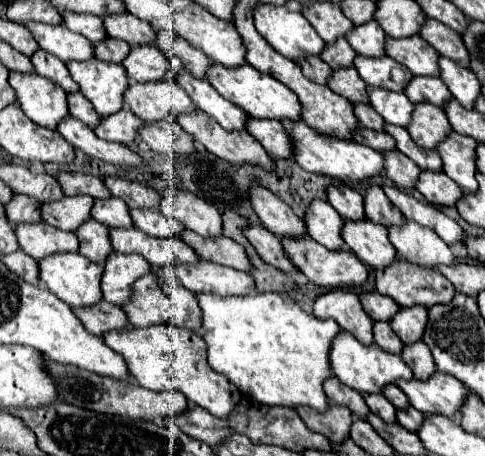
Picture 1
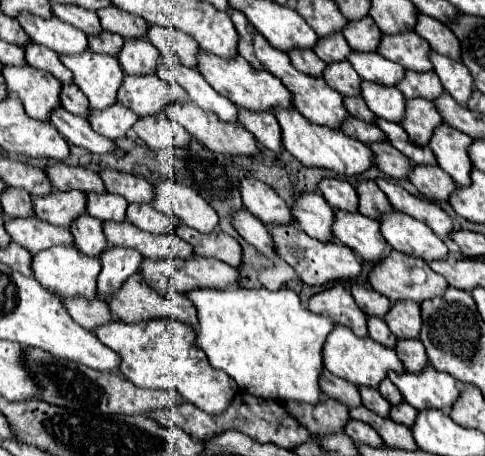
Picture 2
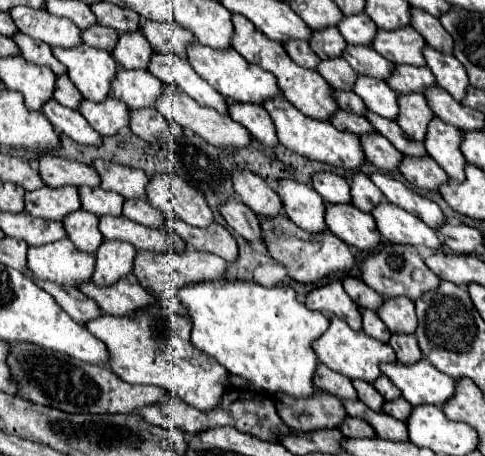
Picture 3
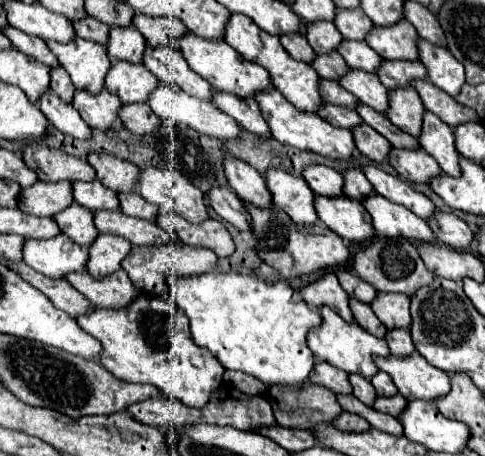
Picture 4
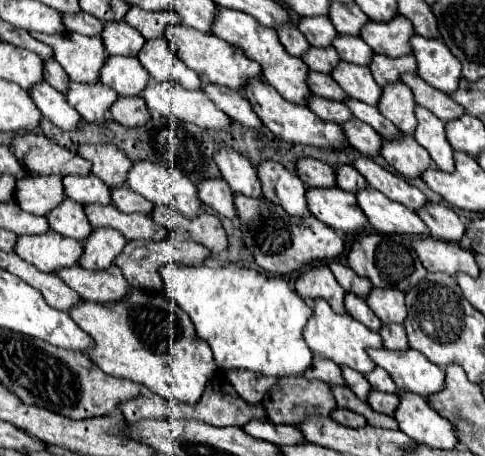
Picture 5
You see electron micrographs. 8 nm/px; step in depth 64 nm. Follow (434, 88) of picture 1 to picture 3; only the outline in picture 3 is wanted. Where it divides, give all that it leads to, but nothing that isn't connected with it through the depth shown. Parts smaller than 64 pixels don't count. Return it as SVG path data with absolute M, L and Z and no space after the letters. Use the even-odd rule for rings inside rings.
M398 64L396 72L392 74L392 80L388 82L388 86L392 90L396 90L398 94L424 94L424 88L432 88L436 86L436 78L430 72L428 66L406 66L406 64Z

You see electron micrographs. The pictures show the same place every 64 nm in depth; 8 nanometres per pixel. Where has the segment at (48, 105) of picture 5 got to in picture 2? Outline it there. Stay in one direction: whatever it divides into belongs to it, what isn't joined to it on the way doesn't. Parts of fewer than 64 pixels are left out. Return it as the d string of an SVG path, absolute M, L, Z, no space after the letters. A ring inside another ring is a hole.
M58 108L56 112L52 112L50 122L74 146L86 148L92 154L112 154L112 152L116 152L116 144L112 140L92 132L88 120L84 120L80 116L72 116L64 108Z

